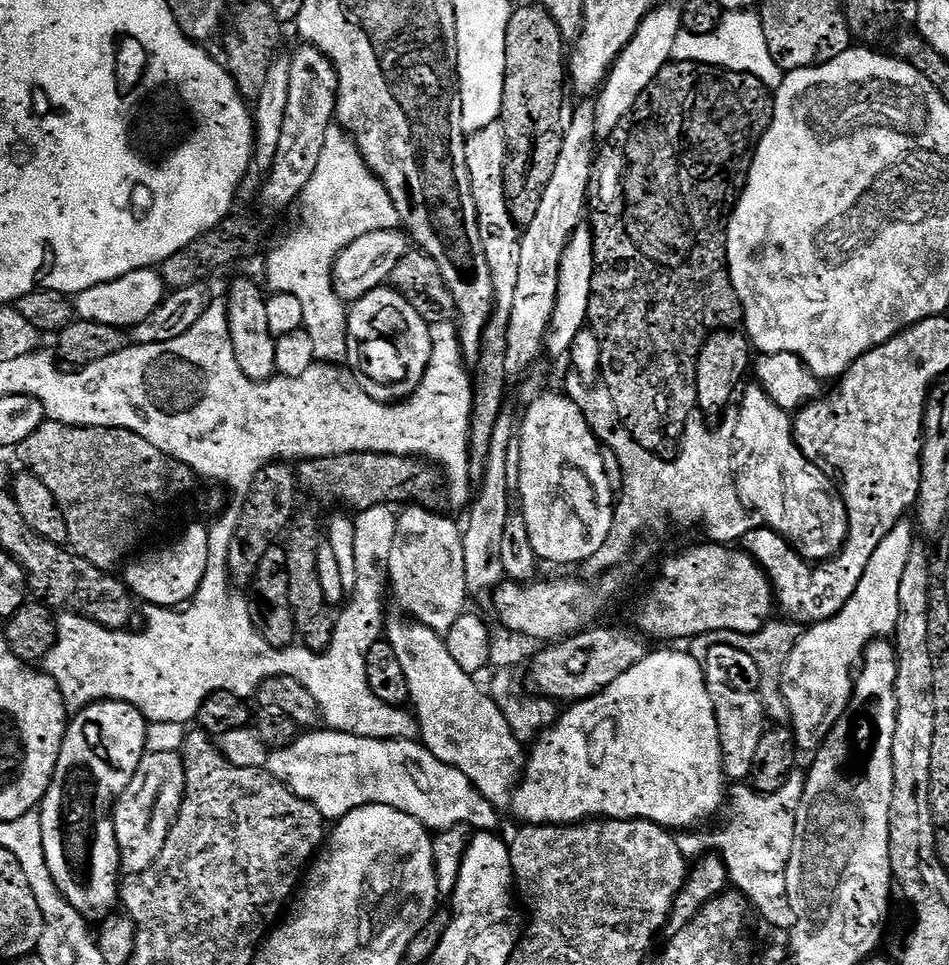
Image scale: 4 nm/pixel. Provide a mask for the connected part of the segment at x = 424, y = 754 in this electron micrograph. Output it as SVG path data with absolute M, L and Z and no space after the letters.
M305 731L292 745L269 751L266 771L298 798L311 802L325 821L335 822L350 814L350 810L377 804L410 814L410 818L422 822L433 833L445 832L459 824L467 824L469 829L481 832L496 832L499 829L501 813L497 808L476 789L466 774L462 774L462 770L446 766L446 762L434 758L423 743L416 740L375 740L345 732L323 731Z

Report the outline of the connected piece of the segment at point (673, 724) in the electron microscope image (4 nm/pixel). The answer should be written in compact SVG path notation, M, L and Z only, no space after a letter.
M649 651L638 666L626 670L622 678L617 678L606 686L596 696L585 700L577 700L571 706L559 713L556 723L545 728L536 737L530 748L530 755L524 765L524 774L512 794L511 811L516 811L516 816L525 825L529 824L579 824L589 818L607 818L610 820L649 820L658 826L669 830L692 830L695 824L708 820L720 807L726 804L726 777L724 763L722 762L722 746L718 734L718 722L714 714L714 702L710 702L708 683L704 681L704 669L701 661L696 661L688 652L656 652Z

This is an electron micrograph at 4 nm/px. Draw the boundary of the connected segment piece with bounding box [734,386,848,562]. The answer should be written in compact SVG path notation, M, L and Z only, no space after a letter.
M758 386L745 387L742 392L744 401L740 404L740 413L734 417L736 426L735 447L738 456L744 459L744 480L748 488L756 492L755 511L764 515L764 520L780 536L785 536L808 562L823 562L840 553L848 537L848 511L844 497L836 487L832 477L823 472L814 462L802 454L796 444L796 435L792 432L793 417L783 412L773 400Z

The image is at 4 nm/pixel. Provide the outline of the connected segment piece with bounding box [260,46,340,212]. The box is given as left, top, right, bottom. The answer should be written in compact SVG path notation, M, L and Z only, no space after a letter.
M300 46L290 56L290 98L286 101L286 118L282 122L282 138L278 138L278 154L274 156L272 169L266 174L264 185L260 188L260 204L272 212L280 212L299 201L306 190L310 178L314 178L314 169L318 167L318 158L322 158L322 146L326 146L326 130L334 126L336 120L336 91L338 74L334 66L317 48Z

